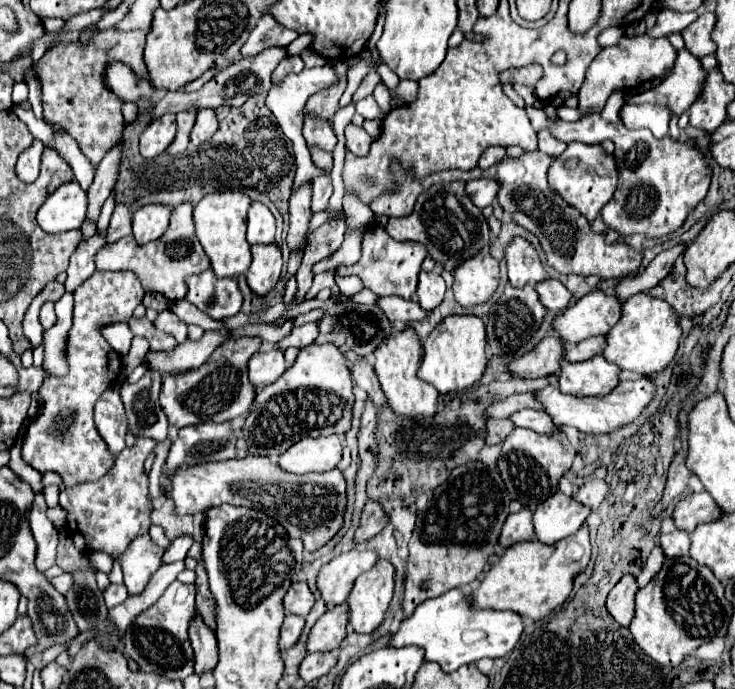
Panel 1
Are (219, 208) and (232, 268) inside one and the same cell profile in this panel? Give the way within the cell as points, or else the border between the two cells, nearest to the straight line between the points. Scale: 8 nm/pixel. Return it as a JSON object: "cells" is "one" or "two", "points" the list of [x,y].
{"cells":"one","points":[[224,238]]}

